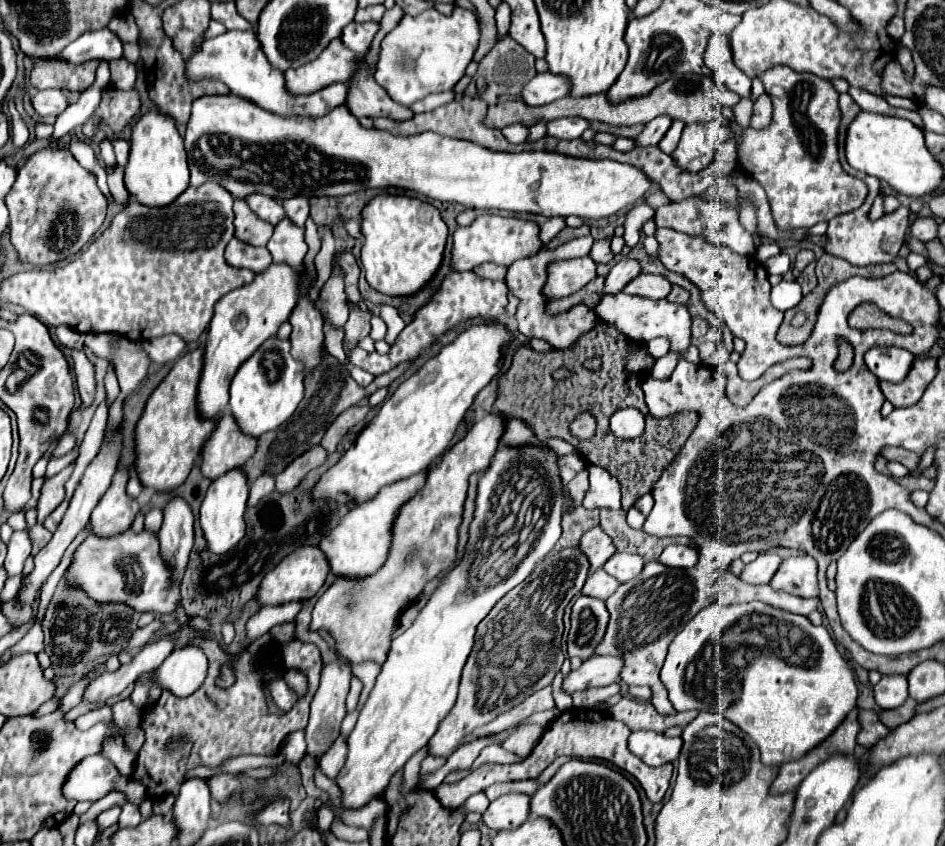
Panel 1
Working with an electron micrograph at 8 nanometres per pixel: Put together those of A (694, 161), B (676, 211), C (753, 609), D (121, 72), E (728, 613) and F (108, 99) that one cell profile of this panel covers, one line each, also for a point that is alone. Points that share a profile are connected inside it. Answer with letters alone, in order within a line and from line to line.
A
B
C E
D
F

